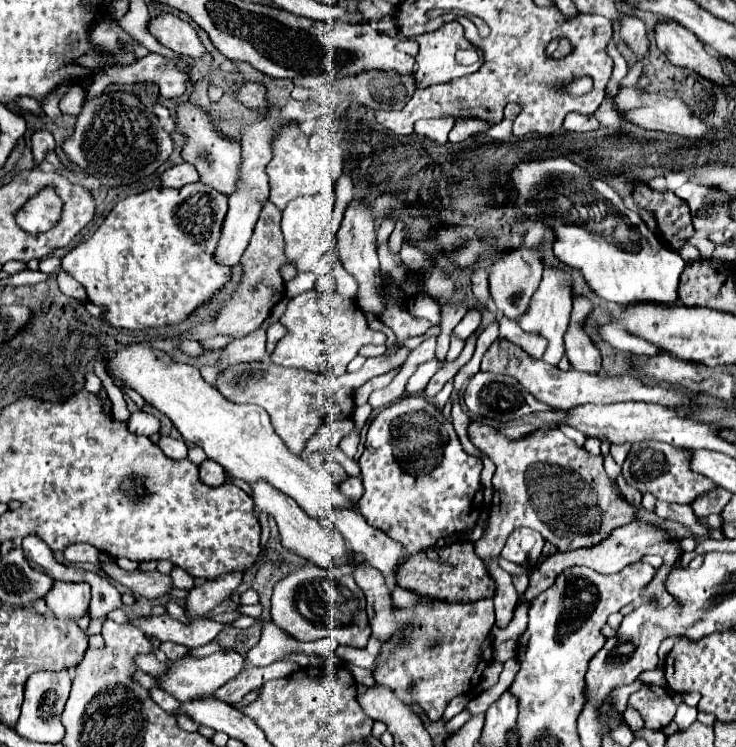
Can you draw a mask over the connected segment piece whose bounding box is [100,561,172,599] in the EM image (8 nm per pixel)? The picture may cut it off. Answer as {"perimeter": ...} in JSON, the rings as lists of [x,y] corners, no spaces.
{"perimeter":[[[114,561],[110,563],[100,563],[102,571],[122,583],[124,587],[128,587],[134,595],[142,595],[142,597],[148,597],[148,599],[156,599],[156,597],[162,597],[166,595],[170,589],[172,589],[172,581],[168,575],[162,575],[158,571],[142,571],[142,569],[136,569],[136,571],[124,571],[120,569]]]}

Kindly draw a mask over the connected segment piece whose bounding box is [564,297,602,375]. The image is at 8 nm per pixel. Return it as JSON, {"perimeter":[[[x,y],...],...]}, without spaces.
{"perimeter":[[[584,297],[574,299],[574,309],[572,309],[568,331],[564,335],[564,343],[566,343],[566,357],[572,365],[572,369],[596,375],[596,373],[600,373],[602,357],[584,331],[584,319],[586,319],[588,311],[590,311],[588,299],[584,299]]]}

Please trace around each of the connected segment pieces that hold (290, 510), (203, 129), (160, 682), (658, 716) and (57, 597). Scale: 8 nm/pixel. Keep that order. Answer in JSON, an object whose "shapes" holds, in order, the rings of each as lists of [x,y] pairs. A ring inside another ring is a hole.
{"shapes":[[[[258,481],[258,483],[250,483],[250,499],[254,503],[254,511],[258,513],[268,513],[276,519],[278,529],[280,529],[280,541],[284,547],[292,549],[294,553],[302,555],[304,559],[312,561],[314,565],[320,567],[340,567],[340,565],[348,565],[350,563],[350,549],[344,545],[344,539],[338,531],[334,529],[326,529],[322,527],[316,519],[312,519],[310,515],[306,515],[294,499],[286,497],[284,493],[280,493],[278,489],[270,487],[266,481]]],[[[190,101],[178,107],[176,117],[174,117],[178,131],[184,133],[186,137],[186,147],[182,151],[184,161],[192,163],[196,171],[200,173],[200,181],[224,195],[230,195],[234,191],[234,181],[236,181],[236,171],[240,163],[240,145],[232,143],[228,139],[222,139],[218,131],[212,127],[212,117],[210,113],[194,107]]],[[[218,651],[218,653],[206,655],[206,657],[196,657],[196,655],[186,653],[182,659],[166,661],[166,671],[162,675],[154,677],[154,681],[162,691],[170,693],[174,699],[186,701],[186,699],[212,695],[218,687],[224,685],[224,681],[230,681],[232,677],[236,677],[242,667],[244,667],[244,659],[234,651]]],[[[644,685],[640,691],[630,695],[628,703],[638,709],[646,729],[662,729],[672,721],[676,713],[670,693],[664,687],[656,685]]],[[[56,581],[46,595],[48,609],[58,615],[58,619],[74,619],[86,615],[91,599],[90,587],[86,583],[62,583]]]]}

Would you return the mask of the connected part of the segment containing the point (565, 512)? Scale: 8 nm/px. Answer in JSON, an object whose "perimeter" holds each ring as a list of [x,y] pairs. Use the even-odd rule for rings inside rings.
{"perimeter":[[[470,421],[468,437],[474,447],[486,453],[496,465],[488,527],[484,529],[484,535],[474,543],[474,551],[486,563],[486,571],[494,579],[496,591],[492,601],[496,607],[496,623],[504,627],[518,603],[512,575],[498,567],[500,551],[512,529],[530,527],[538,531],[546,541],[556,545],[558,551],[572,551],[596,545],[612,529],[630,523],[636,509],[612,491],[610,479],[602,465],[602,457],[590,455],[584,447],[578,447],[556,427],[536,429],[522,439],[508,439],[498,427],[486,425],[482,421]]]}

